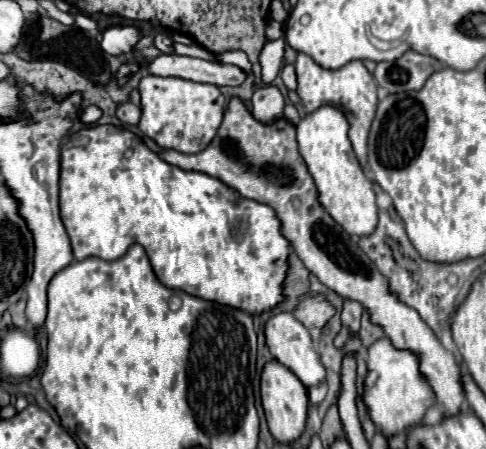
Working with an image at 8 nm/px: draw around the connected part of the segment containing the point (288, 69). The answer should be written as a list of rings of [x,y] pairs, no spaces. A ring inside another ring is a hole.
[[[284,65],[280,77],[282,77],[282,81],[284,81],[284,85],[286,85],[288,91],[296,89],[296,73],[294,73],[294,65]]]

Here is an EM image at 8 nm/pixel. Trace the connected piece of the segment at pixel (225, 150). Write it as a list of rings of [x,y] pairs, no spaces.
[[[234,97],[228,103],[216,137],[204,151],[186,155],[168,149],[162,151],[160,157],[180,169],[208,173],[210,177],[216,177],[228,187],[236,189],[242,197],[270,205],[276,211],[282,235],[290,241],[306,269],[340,297],[360,301],[372,315],[372,321],[384,327],[386,337],[398,349],[410,349],[420,357],[420,371],[430,381],[438,403],[444,407],[444,415],[456,415],[460,411],[464,401],[460,363],[440,345],[432,329],[420,321],[420,315],[412,307],[396,301],[396,297],[388,293],[388,285],[384,285],[384,277],[380,277],[376,265],[368,261],[366,253],[352,243],[352,237],[322,209],[318,203],[316,185],[298,153],[296,127],[292,123],[278,119],[272,125],[264,125],[252,117],[238,97]]]

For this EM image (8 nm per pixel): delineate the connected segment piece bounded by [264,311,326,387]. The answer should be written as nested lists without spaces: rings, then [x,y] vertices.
[[[282,311],[282,313],[272,315],[264,325],[264,335],[266,335],[266,345],[268,345],[268,351],[272,353],[272,357],[276,361],[280,361],[282,365],[286,365],[306,387],[318,385],[320,381],[326,379],[326,371],[320,363],[320,355],[316,351],[314,341],[310,339],[308,329],[292,313]]]

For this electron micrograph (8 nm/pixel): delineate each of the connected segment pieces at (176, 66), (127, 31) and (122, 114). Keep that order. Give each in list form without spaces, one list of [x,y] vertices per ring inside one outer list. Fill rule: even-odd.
[[[158,55],[146,67],[150,75],[158,77],[180,77],[198,83],[212,83],[212,85],[240,85],[246,79],[246,73],[236,65],[224,63],[210,63],[194,57],[180,57],[172,55]]]
[[[112,27],[104,33],[102,39],[102,49],[108,55],[124,55],[124,53],[132,53],[136,43],[142,39],[142,31],[138,27]]]
[[[126,101],[126,103],[120,103],[116,107],[116,117],[124,123],[124,125],[138,125],[140,121],[140,107],[136,107],[134,103]]]

